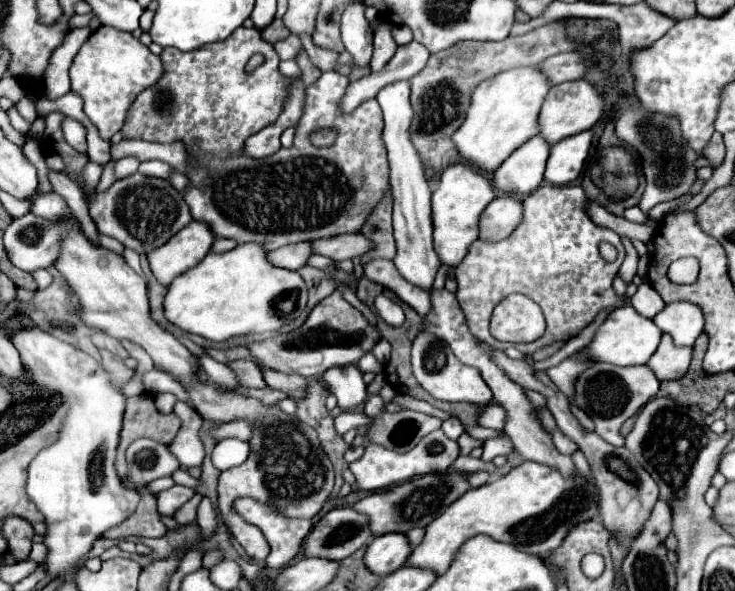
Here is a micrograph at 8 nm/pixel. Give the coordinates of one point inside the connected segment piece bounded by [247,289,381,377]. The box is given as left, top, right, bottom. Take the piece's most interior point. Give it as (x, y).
(335, 333)

